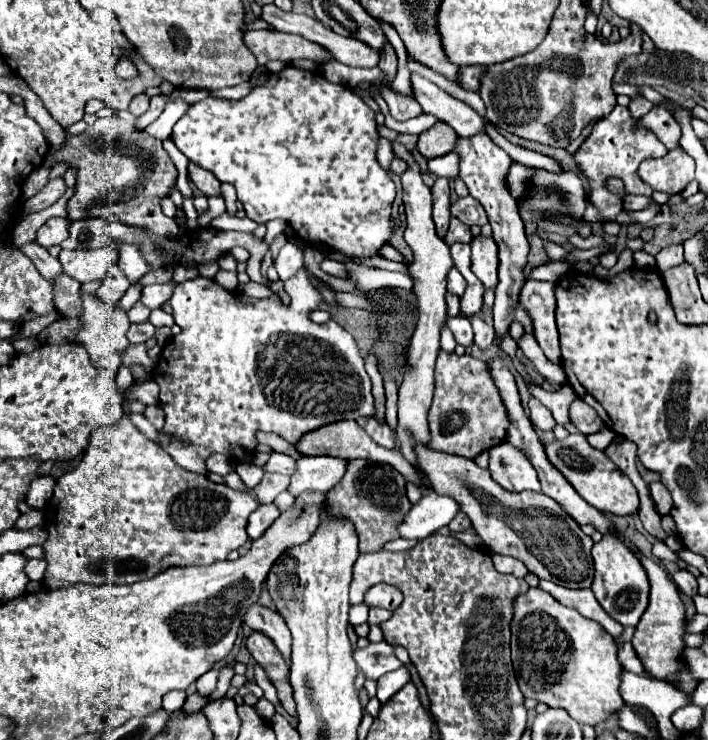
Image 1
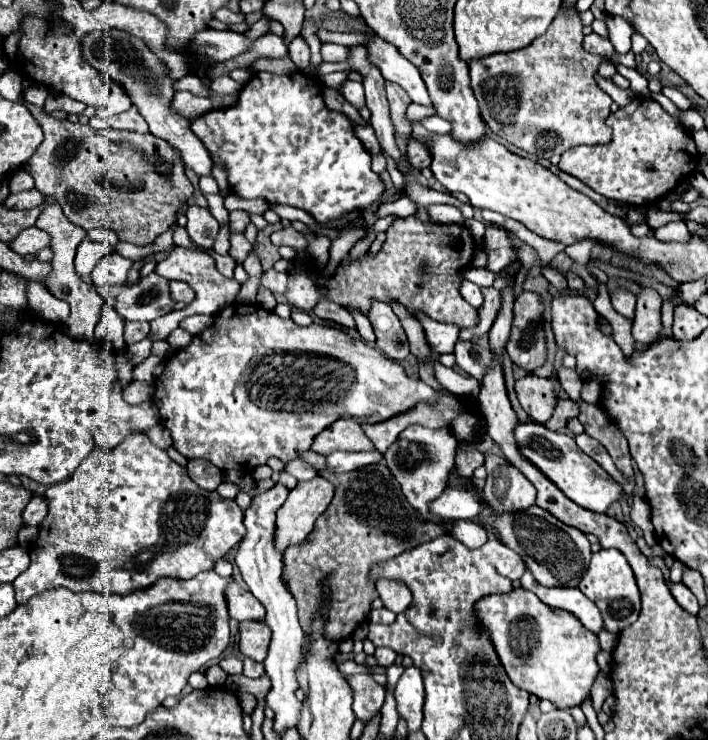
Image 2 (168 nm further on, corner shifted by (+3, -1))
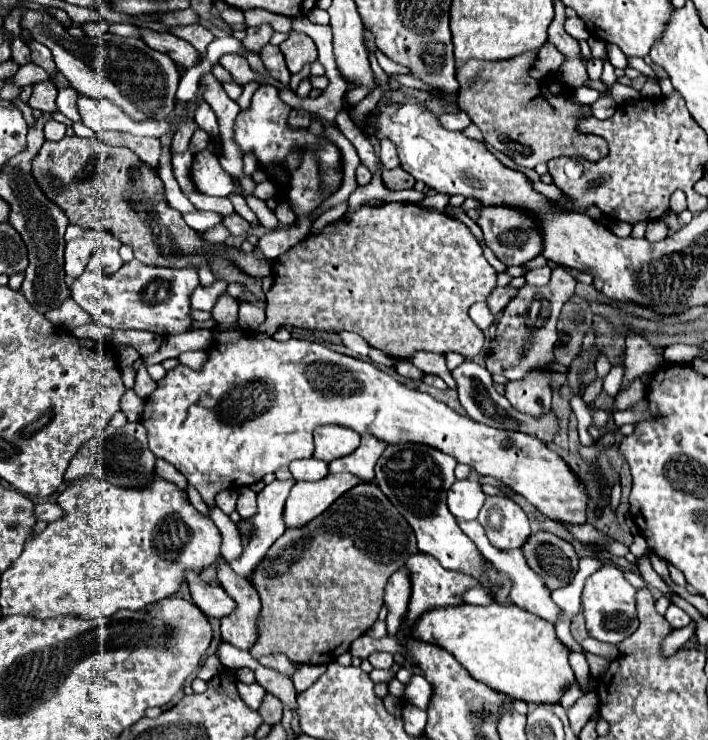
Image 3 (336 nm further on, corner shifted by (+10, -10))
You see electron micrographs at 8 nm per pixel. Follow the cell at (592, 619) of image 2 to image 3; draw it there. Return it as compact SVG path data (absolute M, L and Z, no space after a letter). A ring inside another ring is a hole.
M459 520L459 528L477 544L477 548L481 550L481 554L483 554L497 570L501 570L503 574L507 574L507 576L513 580L511 600L513 600L519 608L523 608L523 610L527 610L527 612L531 612L531 614L535 614L535 616L539 616L539 618L543 618L543 620L555 624L555 620L557 620L557 616L559 616L557 606L553 604L553 600L551 600L551 596L549 596L549 588L545 586L543 578L541 578L533 568L527 566L527 560L525 560L523 552L521 552L521 550L509 550L509 554L501 554L501 550L493 550L493 546L489 546L489 540L485 538L483 526L481 526L477 520L471 520L471 522Z

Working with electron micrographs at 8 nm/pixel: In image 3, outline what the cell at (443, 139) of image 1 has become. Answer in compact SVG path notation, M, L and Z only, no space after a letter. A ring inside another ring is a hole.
M401 168L383 170L381 180L383 180L387 190L407 190L407 188L413 188L413 184L415 184L415 178L411 174L407 174L405 170L401 170Z

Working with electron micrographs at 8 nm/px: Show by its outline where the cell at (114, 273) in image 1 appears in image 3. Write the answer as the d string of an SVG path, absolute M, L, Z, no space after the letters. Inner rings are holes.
M97 248L87 264L87 270L101 270L105 274L113 274L123 266L117 248Z

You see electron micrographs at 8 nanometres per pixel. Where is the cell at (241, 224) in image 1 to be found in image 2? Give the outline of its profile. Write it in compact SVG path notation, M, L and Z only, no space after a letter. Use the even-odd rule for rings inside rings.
M206 197L208 199L208 209L212 213L212 217L220 223L220 225L226 225L228 223L228 211L224 207L224 203L214 203L214 197Z

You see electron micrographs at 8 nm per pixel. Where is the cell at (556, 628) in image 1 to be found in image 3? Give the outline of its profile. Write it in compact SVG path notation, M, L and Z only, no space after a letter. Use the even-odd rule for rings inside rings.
M461 602L457 606L427 610L413 622L403 618L401 624L413 638L431 642L453 654L477 682L483 682L513 700L555 704L559 702L563 688L575 682L575 674L567 660L569 650L555 636L555 626L515 604L473 606Z

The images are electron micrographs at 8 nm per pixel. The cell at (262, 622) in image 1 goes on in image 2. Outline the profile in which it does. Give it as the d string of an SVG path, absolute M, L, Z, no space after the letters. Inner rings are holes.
M238 583L228 585L228 613L236 621L264 621L266 609L264 605L246 589L242 589Z

